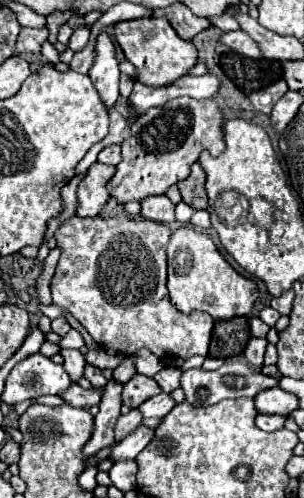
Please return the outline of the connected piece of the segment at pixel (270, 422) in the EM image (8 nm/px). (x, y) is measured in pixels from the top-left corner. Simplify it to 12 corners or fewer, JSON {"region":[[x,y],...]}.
{"region":[[258,414],[256,424],[264,432],[284,426],[286,418],[278,414]]}

